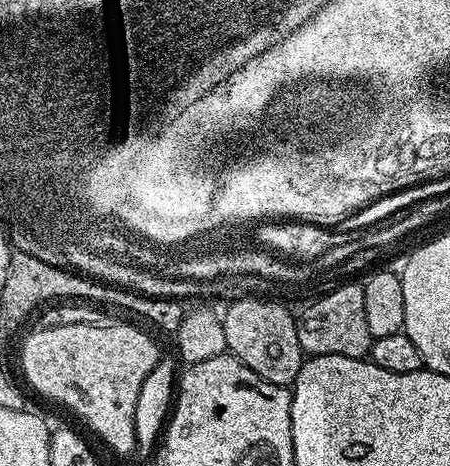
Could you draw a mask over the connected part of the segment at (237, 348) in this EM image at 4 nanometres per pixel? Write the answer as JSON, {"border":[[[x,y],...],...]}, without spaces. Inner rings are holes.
{"border":[[[246,298],[226,305],[227,313],[222,313],[227,352],[236,356],[242,364],[249,366],[265,382],[273,382],[286,388],[294,385],[301,370],[305,353],[295,338],[296,317],[287,308],[282,308],[275,300],[253,300]]]}

